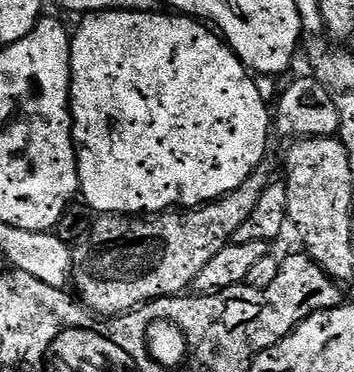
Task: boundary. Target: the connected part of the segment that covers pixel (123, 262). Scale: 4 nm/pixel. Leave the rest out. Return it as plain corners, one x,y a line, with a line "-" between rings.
261,167
234,191
219,197
206,205
197,205
194,209
181,208
179,211
165,211
151,215
121,215
109,213
95,218
92,234
88,242
74,253
74,285
75,292
82,302
83,308
105,318
112,319
117,315
131,313
150,301
159,297
174,297
183,294
193,284
206,263
213,259
232,240
234,231
250,219
254,207
258,207
258,199
262,199
265,189
269,188
267,168

